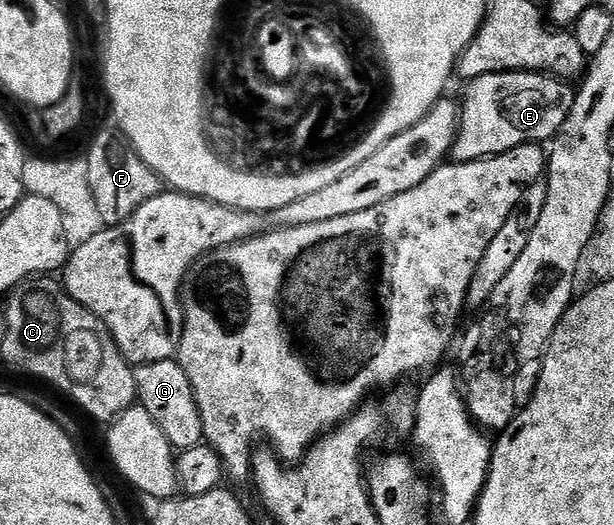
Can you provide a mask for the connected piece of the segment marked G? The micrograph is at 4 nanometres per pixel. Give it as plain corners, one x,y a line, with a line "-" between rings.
179,360
137,365
134,372
139,408
150,411
150,419
162,427
162,435
166,435
173,450
183,451
201,444
204,441
202,415
194,399
194,387
190,387
190,379
186,379
186,371
182,371

